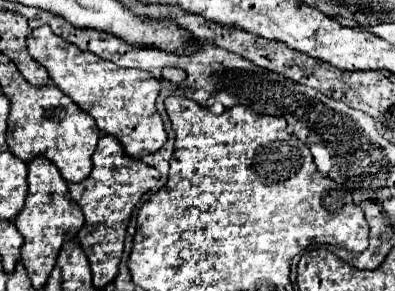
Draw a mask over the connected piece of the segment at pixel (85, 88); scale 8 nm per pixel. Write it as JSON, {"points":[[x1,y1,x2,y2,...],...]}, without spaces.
{"points":[[48,25,28,35,28,53,48,69,50,79,64,95,96,119,100,131,114,135,122,143,128,157,140,159,156,153,166,143,164,123,154,107,160,85,148,71,122,69,88,51,80,51,76,45,54,35]]}

